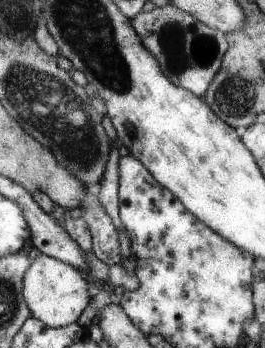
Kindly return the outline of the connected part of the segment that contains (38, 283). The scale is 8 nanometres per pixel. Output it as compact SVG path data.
M38 255L30 263L23 278L23 297L35 319L41 320L52 328L62 328L76 323L82 310L90 302L88 284L80 272L65 261L56 260L48 255Z

